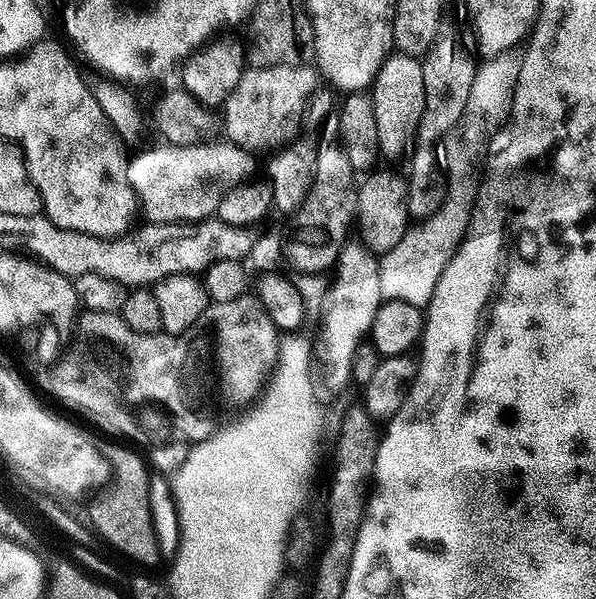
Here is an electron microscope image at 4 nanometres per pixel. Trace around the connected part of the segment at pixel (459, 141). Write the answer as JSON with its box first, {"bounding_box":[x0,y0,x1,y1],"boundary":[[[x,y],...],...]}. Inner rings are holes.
{"bounding_box":[379,52,519,307],"boundary":[[[514,52],[503,53],[500,57],[493,57],[482,62],[475,70],[473,88],[469,91],[469,99],[465,102],[465,111],[461,119],[452,127],[450,133],[441,142],[441,168],[447,175],[447,194],[441,203],[441,211],[433,215],[428,221],[419,226],[410,228],[407,234],[387,253],[379,257],[379,274],[381,275],[381,295],[384,301],[400,301],[401,303],[413,303],[425,307],[433,299],[433,291],[437,287],[437,279],[441,279],[441,271],[453,259],[453,255],[459,250],[459,244],[467,233],[467,228],[473,215],[475,200],[479,194],[481,180],[481,166],[485,161],[487,145],[491,142],[493,134],[503,126],[504,121],[511,116],[511,104],[513,103],[513,91],[517,87],[517,75],[519,74],[519,57]]]}

